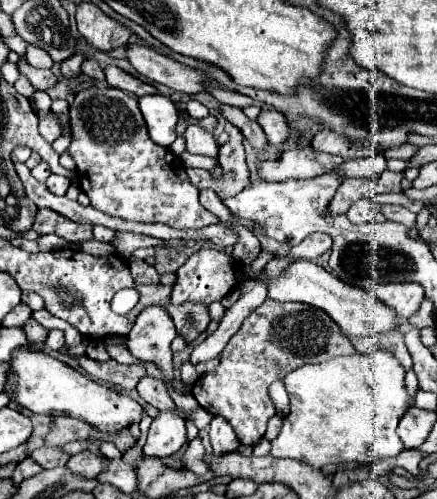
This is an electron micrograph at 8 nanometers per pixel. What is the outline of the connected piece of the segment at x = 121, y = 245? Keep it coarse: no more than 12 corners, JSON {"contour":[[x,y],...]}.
{"contour":[[116,232],[114,246],[118,254],[130,256],[138,248],[164,248],[162,240]]}

